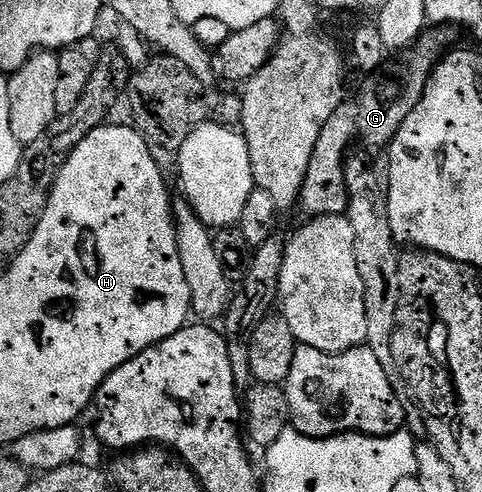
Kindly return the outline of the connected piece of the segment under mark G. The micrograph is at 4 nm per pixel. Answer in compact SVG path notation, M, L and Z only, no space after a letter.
M433 26L422 32L417 43L404 53L405 61L397 72L401 84L373 84L363 89L354 100L353 97L346 99L339 110L335 110L335 114L321 125L319 142L315 142L315 154L311 154L311 166L307 168L301 187L299 208L306 212L306 217L345 216L348 213L349 188L345 184L348 148L358 140L365 148L388 149L395 134L399 134L399 126L407 122L407 114L419 106L434 68L441 63L447 50L454 47L452 44L457 40L457 32L453 26Z

